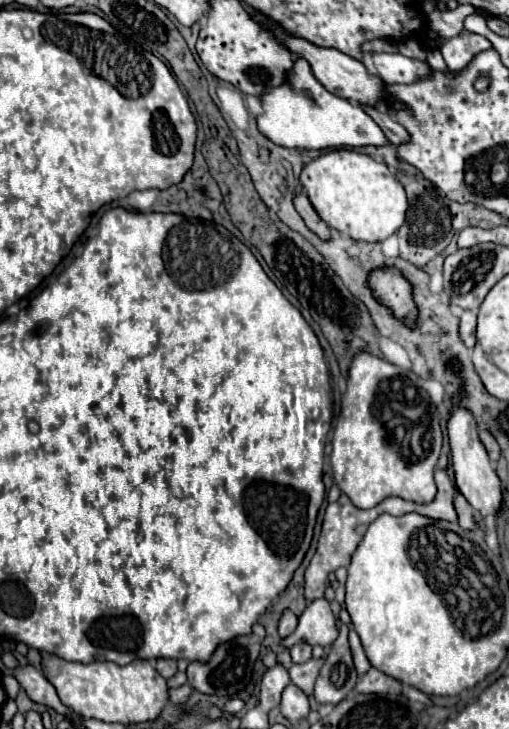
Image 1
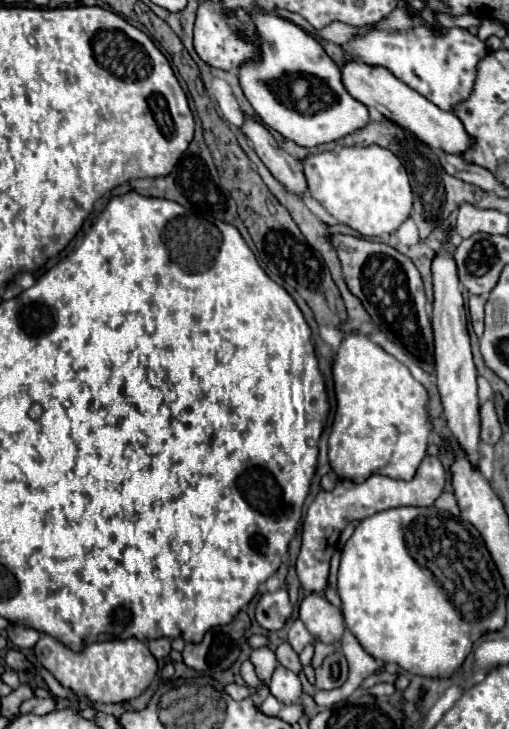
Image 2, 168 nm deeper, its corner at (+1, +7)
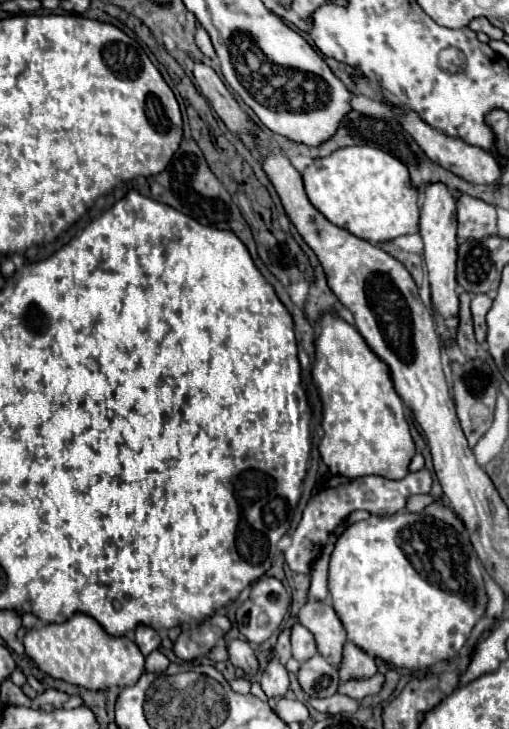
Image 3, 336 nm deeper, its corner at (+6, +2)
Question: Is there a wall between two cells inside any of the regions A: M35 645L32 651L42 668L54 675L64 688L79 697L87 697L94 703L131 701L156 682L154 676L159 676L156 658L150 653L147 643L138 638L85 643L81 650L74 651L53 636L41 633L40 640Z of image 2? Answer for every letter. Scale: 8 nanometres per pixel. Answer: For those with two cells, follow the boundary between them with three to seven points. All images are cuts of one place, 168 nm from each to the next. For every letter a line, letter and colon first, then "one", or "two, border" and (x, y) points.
A: one

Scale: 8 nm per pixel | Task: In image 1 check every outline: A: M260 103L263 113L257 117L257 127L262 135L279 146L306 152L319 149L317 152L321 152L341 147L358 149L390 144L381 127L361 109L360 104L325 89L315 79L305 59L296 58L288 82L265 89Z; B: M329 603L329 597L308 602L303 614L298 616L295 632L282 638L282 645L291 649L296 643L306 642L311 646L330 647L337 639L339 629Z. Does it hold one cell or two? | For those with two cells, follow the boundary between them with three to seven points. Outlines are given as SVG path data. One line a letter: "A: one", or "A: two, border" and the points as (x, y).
A: one
B: one

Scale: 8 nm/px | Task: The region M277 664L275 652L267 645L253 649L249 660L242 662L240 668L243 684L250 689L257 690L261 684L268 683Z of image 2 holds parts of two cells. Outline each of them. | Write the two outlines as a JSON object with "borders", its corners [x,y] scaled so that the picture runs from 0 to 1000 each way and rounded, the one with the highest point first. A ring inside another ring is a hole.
{"borders":[[[[519,885],[497,890],[489,904],[499,911],[499,919],[503,919],[509,933],[515,934],[515,938],[525,938],[546,911],[540,894]]],[[[481,905],[473,912],[473,927],[477,938],[485,940],[491,945],[505,947],[511,944],[515,934],[509,933],[503,919],[499,919],[499,911],[489,905]]]]}

